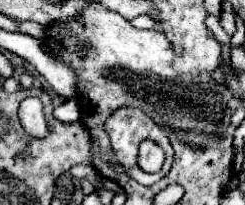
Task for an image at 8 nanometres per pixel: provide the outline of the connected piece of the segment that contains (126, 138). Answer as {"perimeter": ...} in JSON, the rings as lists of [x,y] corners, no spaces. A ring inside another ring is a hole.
{"perimeter":[[[121,107],[121,109],[117,109],[117,111],[107,119],[105,129],[107,129],[109,135],[111,135],[111,145],[113,145],[113,151],[115,151],[115,157],[117,157],[117,161],[119,161],[119,165],[121,165],[121,167],[127,171],[127,175],[133,177],[137,183],[141,183],[141,185],[153,185],[153,183],[157,183],[161,177],[165,177],[165,175],[169,173],[171,163],[173,163],[171,143],[169,143],[167,135],[161,131],[161,127],[157,127],[157,125],[155,125],[151,119],[147,119],[141,111],[131,109],[131,107]],[[143,139],[149,139],[149,141],[157,143],[165,153],[162,170],[156,175],[150,175],[149,173],[145,173],[145,171],[141,171],[141,167],[137,165],[137,151],[139,151],[139,143],[141,143]]]}

